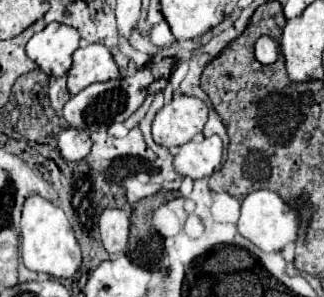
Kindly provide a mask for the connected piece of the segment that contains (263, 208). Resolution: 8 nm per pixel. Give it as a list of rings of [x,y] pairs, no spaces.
[[[257,189],[241,201],[237,231],[253,245],[257,245],[261,251],[269,251],[269,253],[281,251],[287,243],[297,239],[297,229],[299,229],[299,215],[275,191]]]

